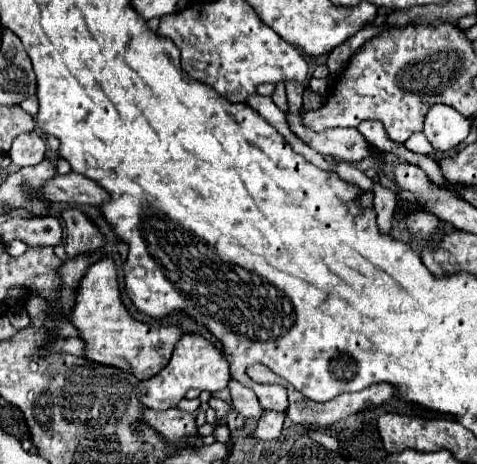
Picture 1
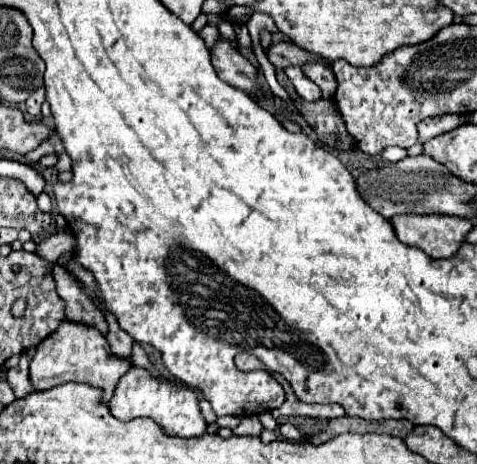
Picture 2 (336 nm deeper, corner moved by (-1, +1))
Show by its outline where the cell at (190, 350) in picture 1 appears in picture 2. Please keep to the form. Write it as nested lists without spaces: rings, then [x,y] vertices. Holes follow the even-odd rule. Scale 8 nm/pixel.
[[[134,365],[118,383],[114,397],[110,399],[110,413],[120,421],[130,421],[136,417],[154,419],[166,433],[178,437],[198,437],[206,433],[208,423],[200,413],[200,397],[188,385],[154,377],[148,369]]]

